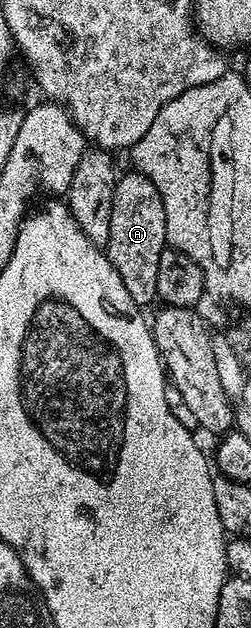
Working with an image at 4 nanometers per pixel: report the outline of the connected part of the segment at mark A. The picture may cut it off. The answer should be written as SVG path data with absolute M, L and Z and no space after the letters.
M139 172L131 173L121 173L114 188L106 253L118 276L122 276L122 284L126 284L130 300L134 300L136 306L148 308L151 302L157 301L158 260L162 260L162 252L168 246L166 208L151 180Z

